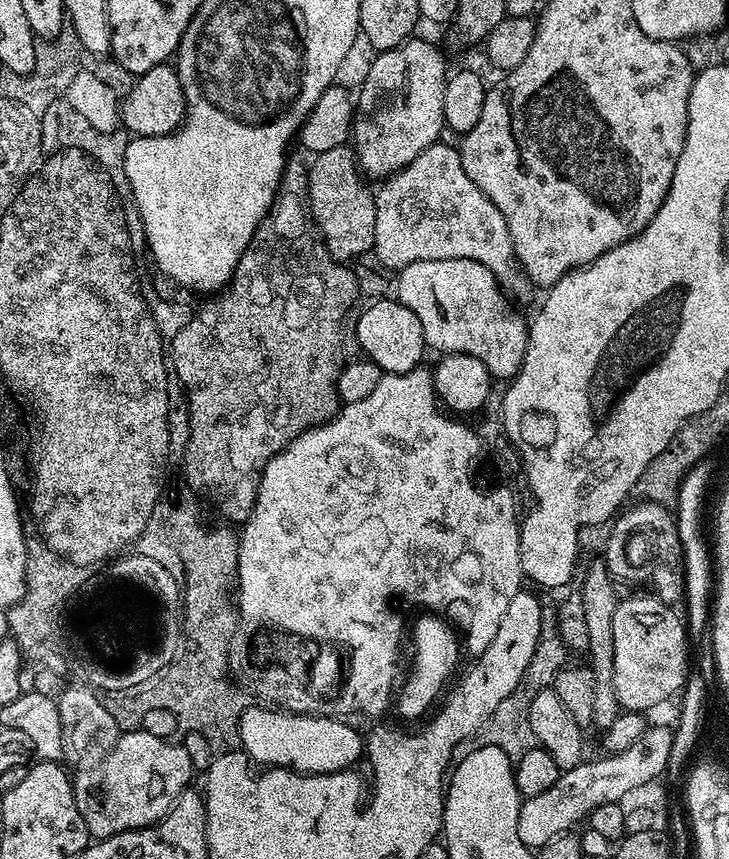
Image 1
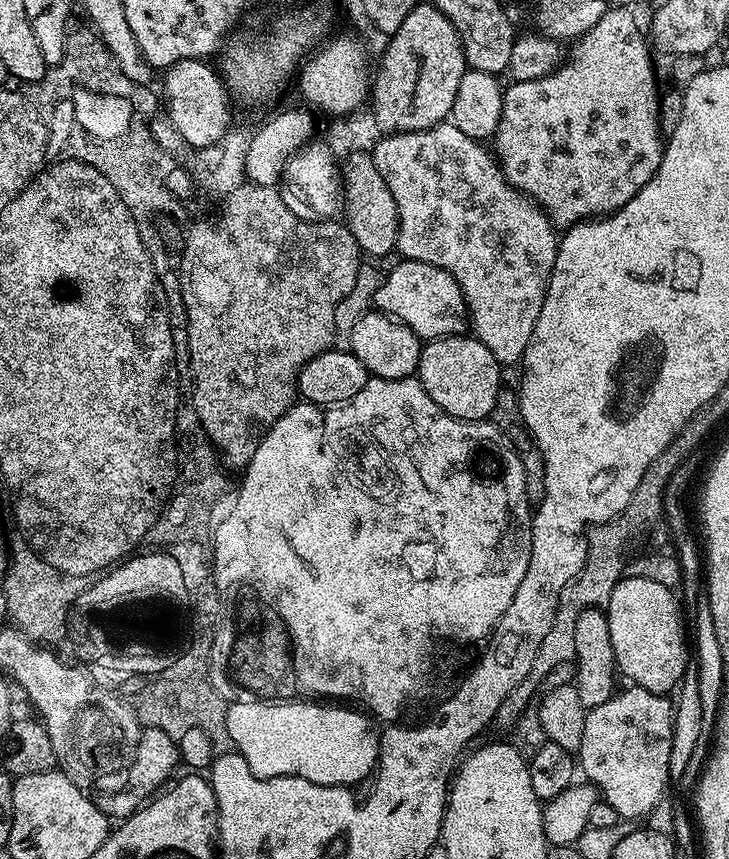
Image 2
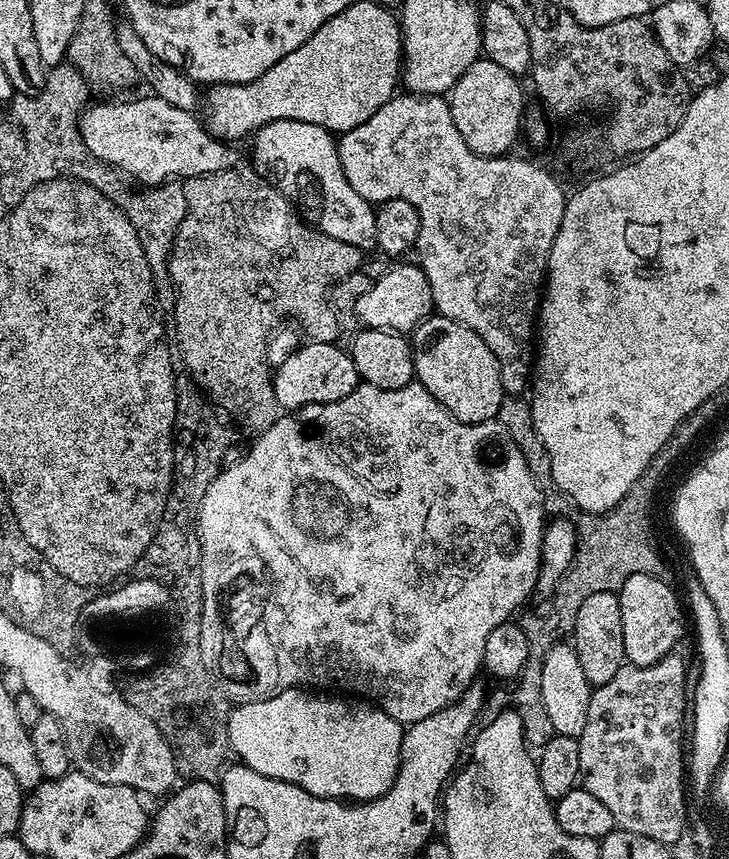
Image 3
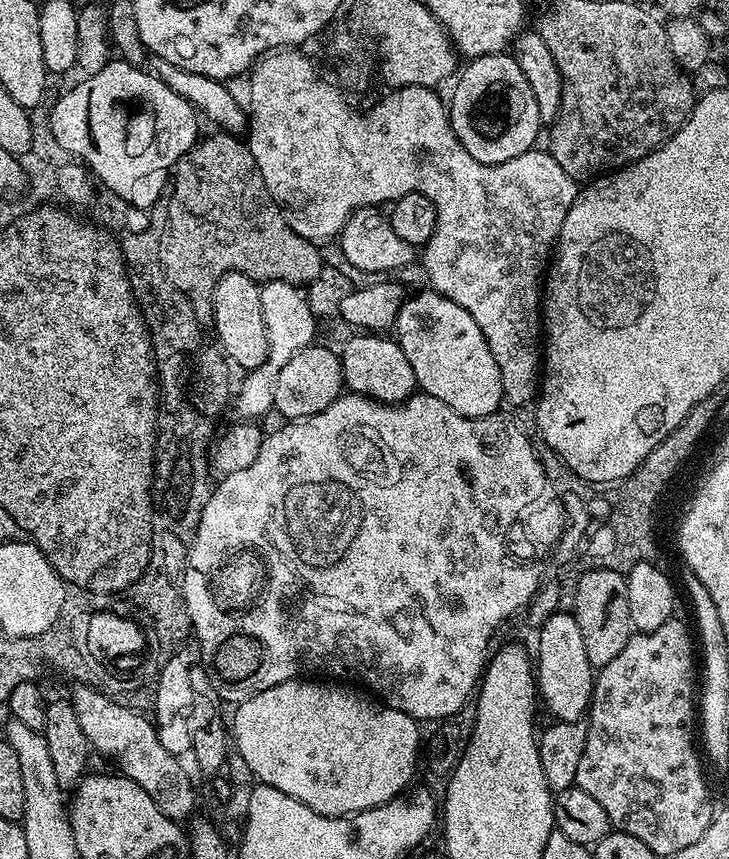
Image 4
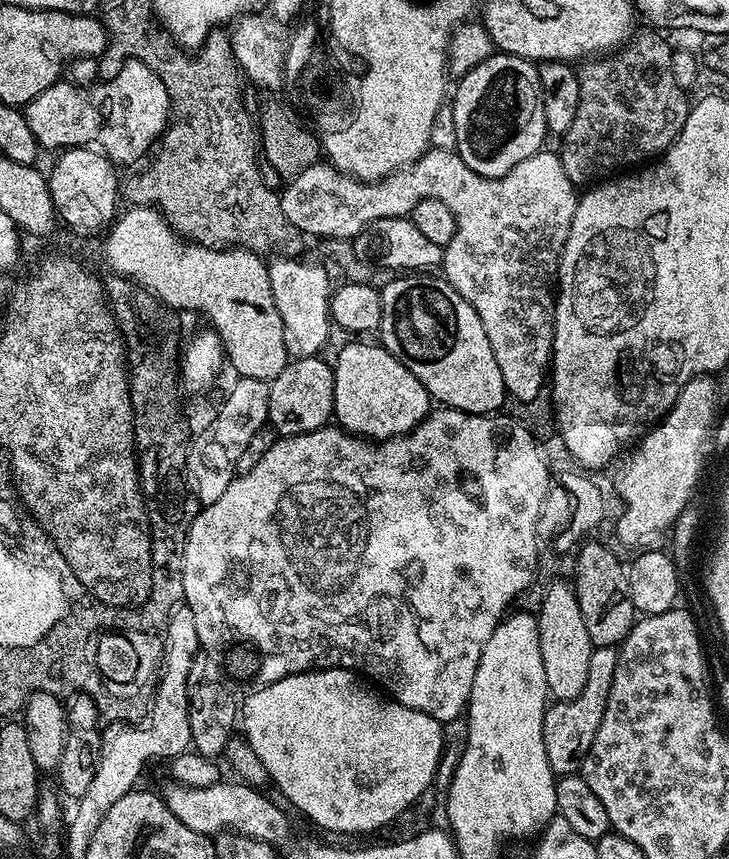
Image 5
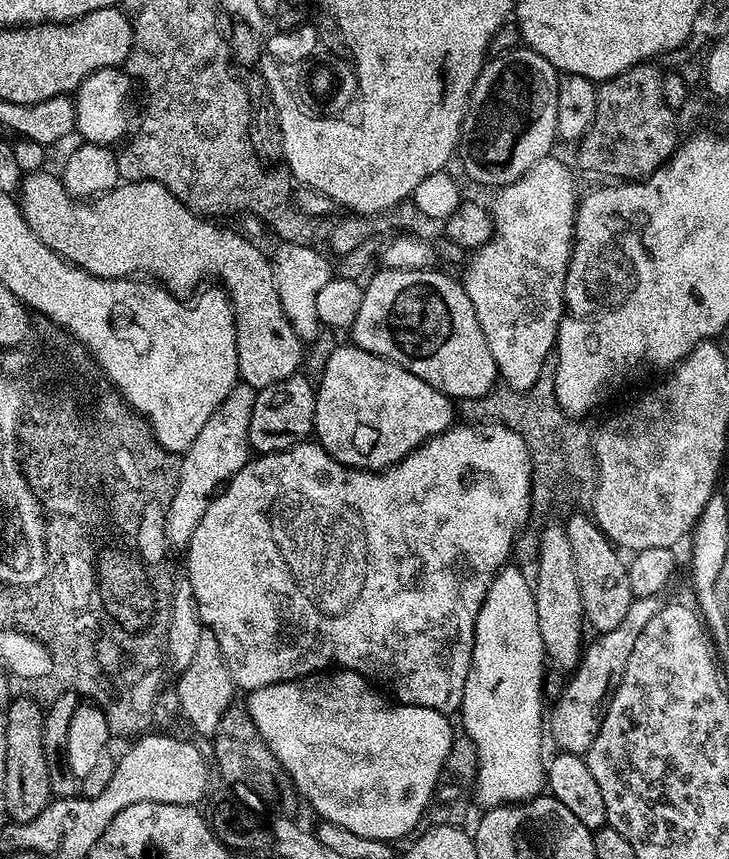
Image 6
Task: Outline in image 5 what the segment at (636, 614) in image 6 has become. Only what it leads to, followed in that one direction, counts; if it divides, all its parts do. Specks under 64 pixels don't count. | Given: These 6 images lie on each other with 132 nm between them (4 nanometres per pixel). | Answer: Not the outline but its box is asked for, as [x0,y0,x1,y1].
[542,648,618,776]

